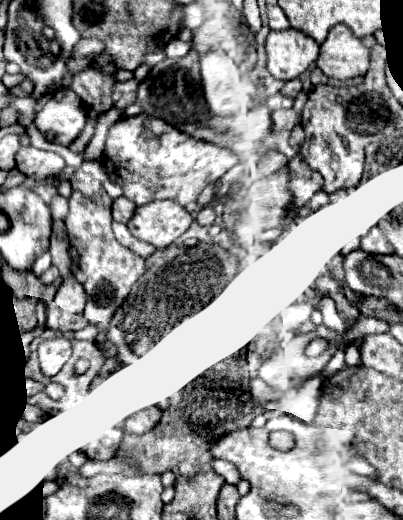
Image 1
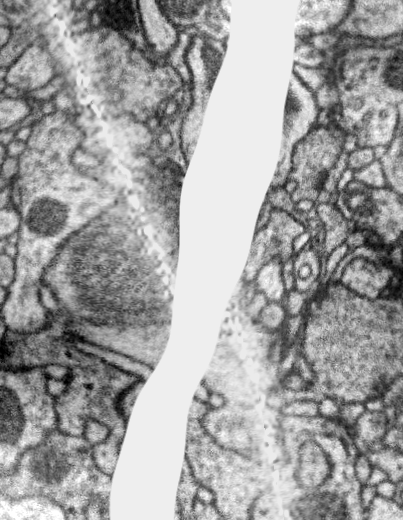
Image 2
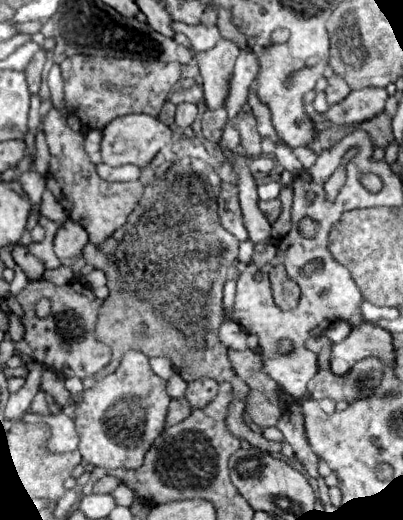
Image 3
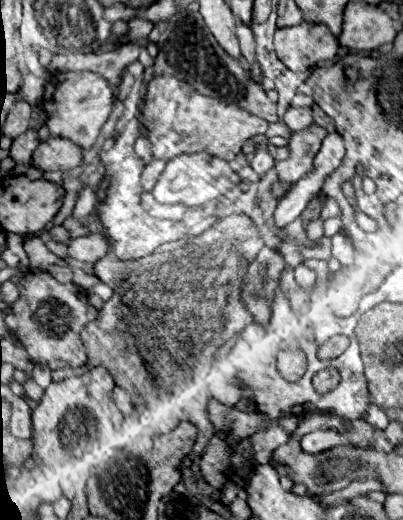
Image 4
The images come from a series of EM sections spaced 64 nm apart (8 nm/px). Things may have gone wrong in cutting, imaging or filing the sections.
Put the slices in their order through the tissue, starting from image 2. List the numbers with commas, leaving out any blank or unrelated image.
2, 1, 3, 4

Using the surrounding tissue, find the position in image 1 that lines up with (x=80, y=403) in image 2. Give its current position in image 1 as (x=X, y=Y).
(x=183, y=508)

